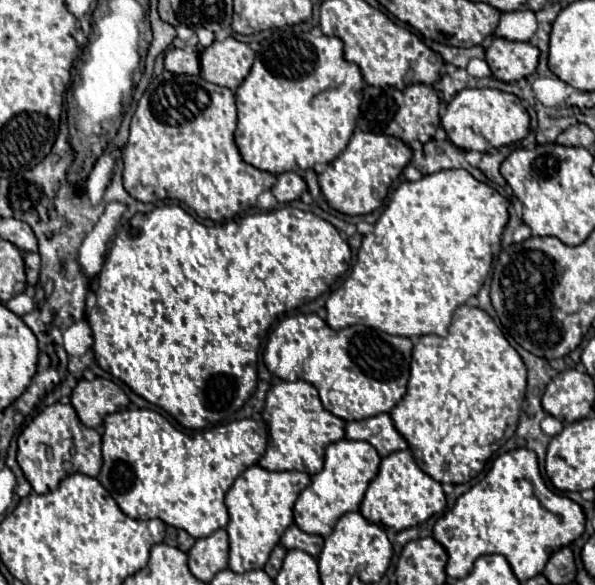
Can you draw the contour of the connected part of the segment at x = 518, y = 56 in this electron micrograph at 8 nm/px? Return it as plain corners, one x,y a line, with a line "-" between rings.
493,38
485,50
485,62
495,78
503,82
517,82
535,72
539,50
529,42
511,42
505,38

